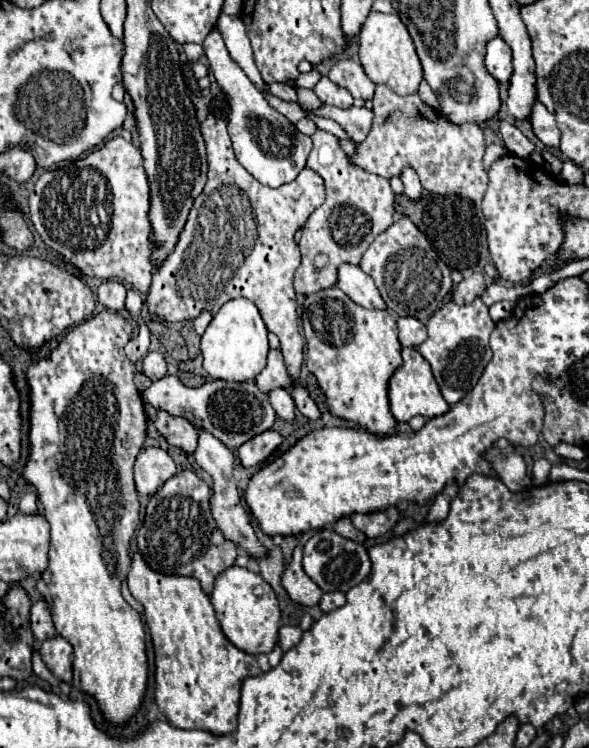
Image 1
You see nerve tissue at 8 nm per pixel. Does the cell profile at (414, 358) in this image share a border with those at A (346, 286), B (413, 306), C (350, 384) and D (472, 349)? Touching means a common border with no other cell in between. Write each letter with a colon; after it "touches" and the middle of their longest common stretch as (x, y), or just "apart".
A: apart
B: apart
C: touches (388, 386)
D: touches (433, 376)

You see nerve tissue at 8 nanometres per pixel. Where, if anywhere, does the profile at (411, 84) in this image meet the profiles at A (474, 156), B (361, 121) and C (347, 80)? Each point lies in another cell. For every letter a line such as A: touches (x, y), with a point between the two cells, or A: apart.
A: touches (394, 91)
B: apart
C: touches (365, 73)

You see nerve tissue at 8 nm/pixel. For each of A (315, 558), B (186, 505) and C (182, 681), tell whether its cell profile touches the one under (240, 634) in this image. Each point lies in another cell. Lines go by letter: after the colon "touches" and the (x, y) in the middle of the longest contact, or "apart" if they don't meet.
A: apart
B: touches (217, 576)
C: touches (229, 639)

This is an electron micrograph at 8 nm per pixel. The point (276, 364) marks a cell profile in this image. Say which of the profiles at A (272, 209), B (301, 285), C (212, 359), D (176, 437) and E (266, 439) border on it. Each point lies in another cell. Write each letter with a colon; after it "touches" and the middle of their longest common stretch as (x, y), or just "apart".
A: touches (286, 366)
B: apart
C: touches (265, 364)
D: apart
E: apart

